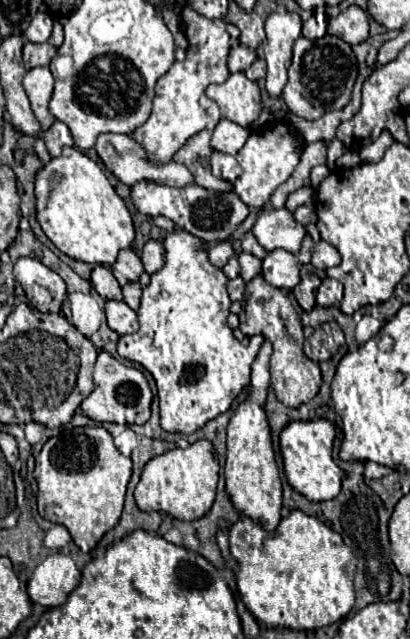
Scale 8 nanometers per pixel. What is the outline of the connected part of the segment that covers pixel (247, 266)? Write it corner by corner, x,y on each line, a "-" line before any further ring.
239,252
239,254
237,254
237,260
239,260
239,264
241,264
241,278
243,278
245,282
249,282
253,276
257,276
257,274
261,272
261,260
255,258
253,254
249,254
249,252

